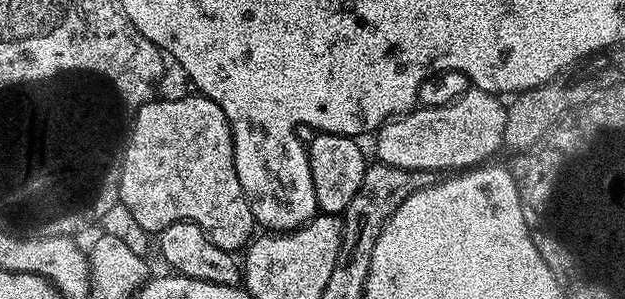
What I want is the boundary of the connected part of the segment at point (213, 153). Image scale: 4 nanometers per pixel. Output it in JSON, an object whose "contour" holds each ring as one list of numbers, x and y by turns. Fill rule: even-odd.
{"contour":[[194,96,175,97,172,101,152,99,136,111,129,126,127,147,123,151,119,200,129,207,133,219,137,219,137,223,149,235,159,234,175,221,188,221,201,227,201,231,205,231,205,235,217,243,217,247,235,253,252,240,257,226,251,205,241,187,241,179,237,179,231,124,225,119,225,111,221,111,213,99]]}

